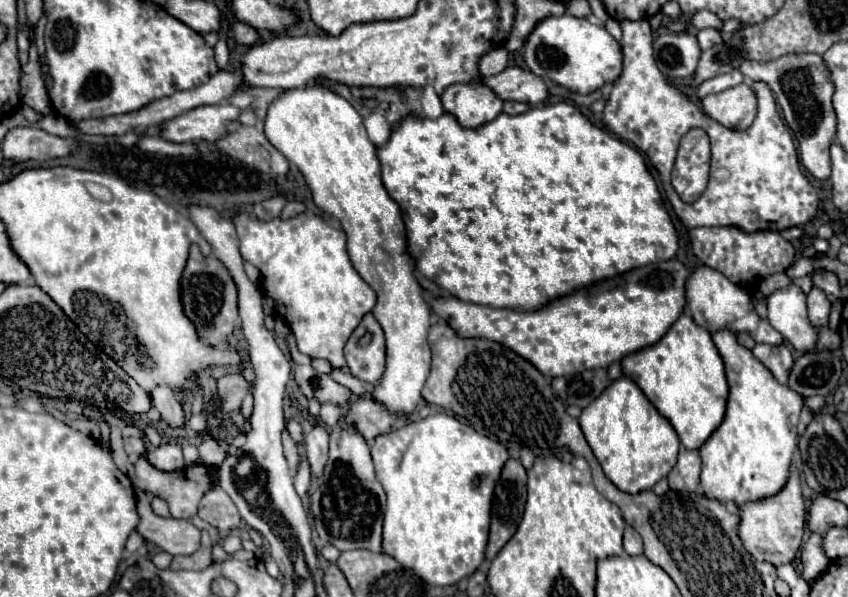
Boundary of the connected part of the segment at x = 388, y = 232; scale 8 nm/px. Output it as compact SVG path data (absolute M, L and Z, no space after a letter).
M309 85L301 89L291 89L277 97L265 119L265 135L267 139L303 173L315 205L341 219L341 227L347 233L347 251L357 273L375 289L377 305L373 309L375 319L385 331L387 337L387 369L381 381L373 389L375 401L383 401L387 409L395 409L395 413L411 413L421 401L421 389L429 375L431 367L431 349L427 343L431 307L423 299L423 289L415 279L415 259L405 253L407 251L407 231L401 215L401 207L389 197L381 181L381 167L377 159L377 147L369 141L365 133L365 125L361 115L337 93L321 85Z

